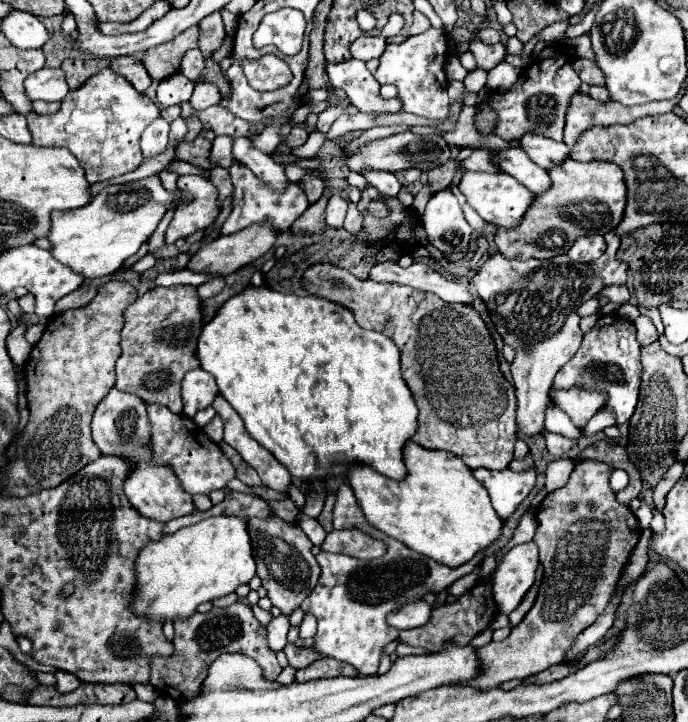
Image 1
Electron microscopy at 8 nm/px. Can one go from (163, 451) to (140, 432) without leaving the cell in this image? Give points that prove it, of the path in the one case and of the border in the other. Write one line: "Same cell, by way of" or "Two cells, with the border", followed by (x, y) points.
Two cells, with the border (147, 405), (152, 431), (150, 446), (152, 447), (153, 461), (160, 464), (169, 464), (174, 469), (186, 492), (193, 496)

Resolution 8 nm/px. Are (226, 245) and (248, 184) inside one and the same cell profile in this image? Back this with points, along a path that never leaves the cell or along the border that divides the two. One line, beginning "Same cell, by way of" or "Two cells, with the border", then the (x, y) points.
Two cells, with the border (221, 235), (234, 234), (234, 232), (239, 232), (240, 230), (247, 228), (248, 226), (253, 226), (254, 224), (273, 226), (279, 233)

